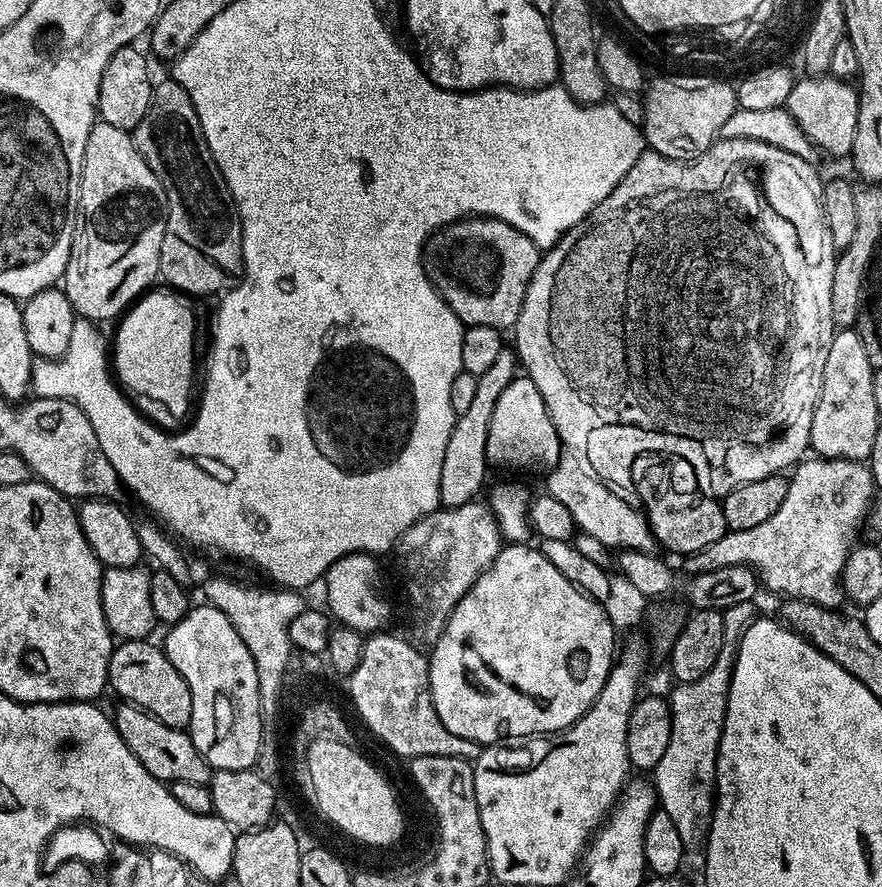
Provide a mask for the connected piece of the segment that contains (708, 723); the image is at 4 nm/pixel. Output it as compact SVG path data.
M725 650L702 678L677 683L668 700L672 712L672 733L661 760L654 769L654 787L659 807L670 814L685 849L705 847L712 819L716 787L716 755L726 718L730 681L736 677L738 664L731 651Z

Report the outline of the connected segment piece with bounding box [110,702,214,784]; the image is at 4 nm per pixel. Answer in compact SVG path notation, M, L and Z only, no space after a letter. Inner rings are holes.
M117 703L116 713L111 713L110 719L113 726L118 730L118 738L126 742L130 754L146 766L146 770L154 778L165 782L198 782L207 784L212 779L214 769L198 754L191 735L179 728L171 728L158 718L154 718L149 712L143 712L130 703Z

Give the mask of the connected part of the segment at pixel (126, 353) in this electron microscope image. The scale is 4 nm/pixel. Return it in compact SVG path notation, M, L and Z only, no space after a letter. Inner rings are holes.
M145 291L119 317L120 325L110 336L110 372L129 397L149 400L168 412L184 412L192 400L192 339L196 324L186 305L164 292L152 291Z

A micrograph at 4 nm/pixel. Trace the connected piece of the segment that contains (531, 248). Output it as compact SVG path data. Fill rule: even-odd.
M483 210L448 217L434 226L431 235L419 257L420 272L453 318L464 326L490 322L490 326L507 329L515 325L542 249L505 216Z

